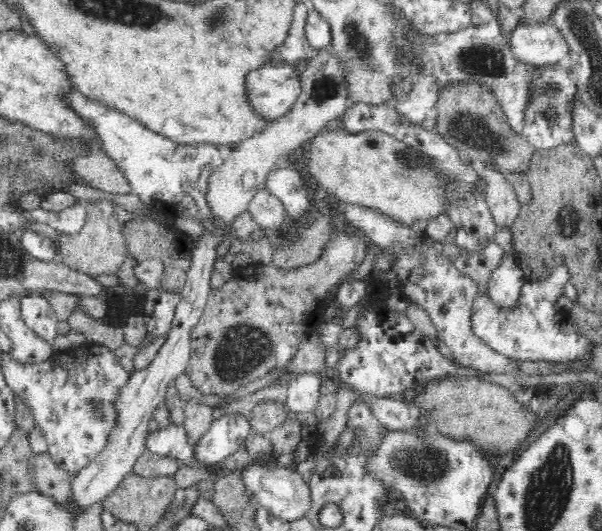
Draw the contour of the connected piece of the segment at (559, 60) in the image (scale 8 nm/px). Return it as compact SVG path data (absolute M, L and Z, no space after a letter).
M552 21L520 23L508 34L511 50L521 61L528 61L536 66L567 64L571 48Z

